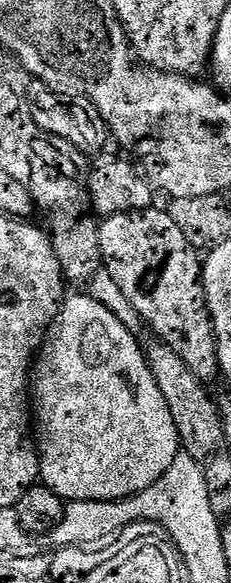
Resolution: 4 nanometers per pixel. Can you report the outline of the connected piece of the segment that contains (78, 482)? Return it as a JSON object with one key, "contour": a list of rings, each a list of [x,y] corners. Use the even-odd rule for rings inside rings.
{"contour":[[[71,297],[64,300],[58,318],[47,333],[47,340],[43,342],[41,352],[37,357],[37,364],[33,369],[33,388],[29,393],[29,405],[33,410],[33,433],[37,438],[39,450],[39,475],[42,484],[56,497],[64,502],[82,501],[123,501],[126,497],[135,497],[146,489],[154,490],[162,481],[163,476],[173,467],[176,457],[181,452],[177,427],[173,423],[173,415],[169,415],[169,407],[165,397],[153,379],[151,365],[147,362],[144,346],[123,326],[123,321],[111,309],[106,309],[99,301],[91,297]]]}

